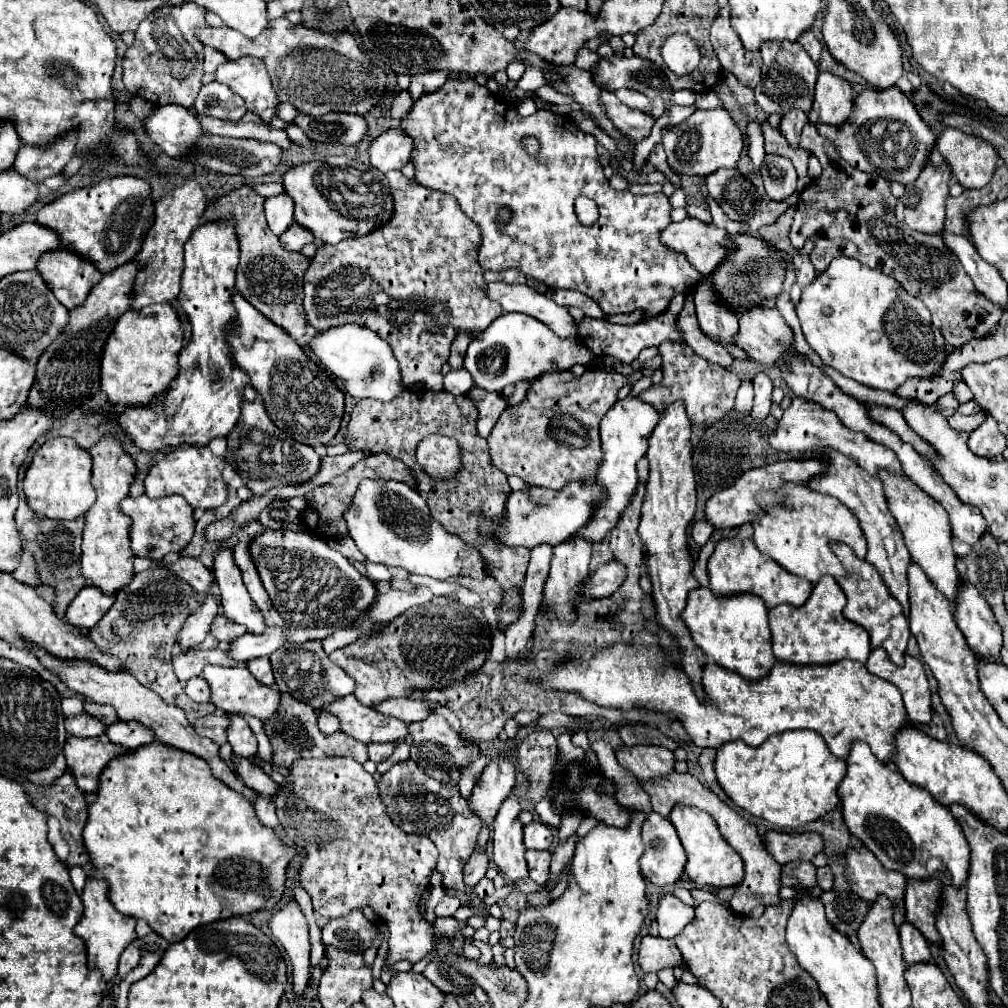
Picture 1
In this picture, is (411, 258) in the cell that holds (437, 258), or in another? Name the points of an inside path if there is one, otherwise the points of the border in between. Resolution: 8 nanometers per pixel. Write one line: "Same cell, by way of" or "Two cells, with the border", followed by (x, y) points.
Same cell, by way of (424, 261)

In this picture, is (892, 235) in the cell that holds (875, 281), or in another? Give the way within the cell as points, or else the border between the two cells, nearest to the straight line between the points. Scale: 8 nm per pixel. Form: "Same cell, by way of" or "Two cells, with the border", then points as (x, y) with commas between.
Two cells, with the border (855, 258), (860, 260), (860, 263), (881, 271), (884, 275), (893, 277), (903, 286)

